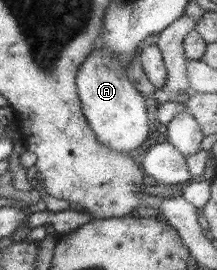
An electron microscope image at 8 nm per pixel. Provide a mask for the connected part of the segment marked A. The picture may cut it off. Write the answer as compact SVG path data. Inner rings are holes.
M103 47L93 49L90 55L81 63L78 68L77 76L74 79L77 95L81 105L81 113L85 117L89 129L93 131L97 141L113 151L128 153L136 147L141 148L149 139L149 129L147 128L147 99L144 94L135 90L133 85L127 80L125 68L110 57L109 51Z

